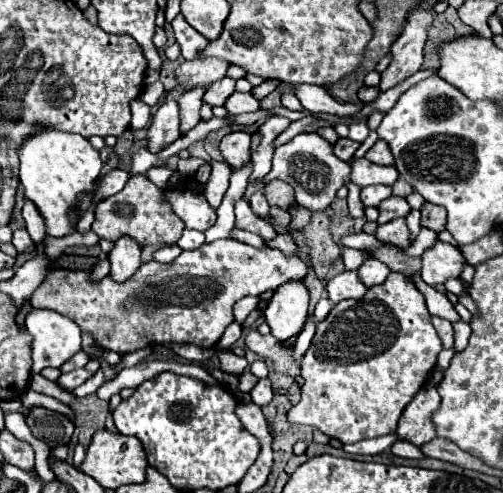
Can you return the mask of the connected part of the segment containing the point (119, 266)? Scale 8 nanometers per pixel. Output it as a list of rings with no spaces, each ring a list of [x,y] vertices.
[[[120,237],[112,251],[108,253],[108,259],[112,263],[110,275],[114,281],[126,281],[128,277],[134,275],[134,271],[140,267],[140,245],[132,237]]]

